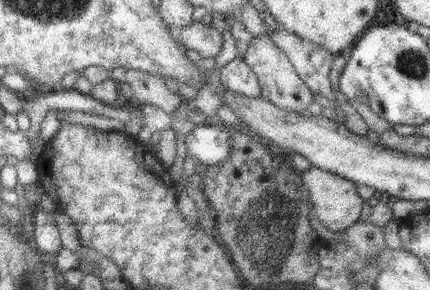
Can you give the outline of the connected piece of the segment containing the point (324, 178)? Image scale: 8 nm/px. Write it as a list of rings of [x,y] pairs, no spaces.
[[[312,166],[308,171],[302,172],[302,179],[304,187],[309,192],[310,203],[316,210],[318,221],[322,226],[330,230],[331,232],[343,232],[348,227],[359,222],[360,214],[364,203],[358,194],[357,185],[349,179],[344,179],[329,171],[324,171]]]

